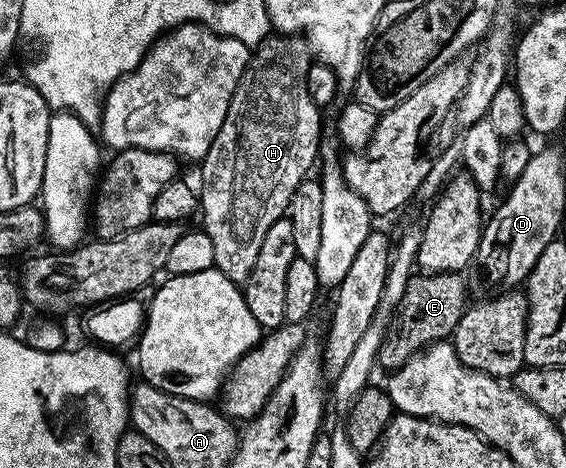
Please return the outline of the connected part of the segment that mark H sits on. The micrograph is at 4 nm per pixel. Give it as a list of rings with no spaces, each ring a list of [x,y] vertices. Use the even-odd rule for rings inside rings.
[[[275,34],[264,39],[254,49],[241,82],[237,82],[237,90],[233,90],[233,98],[229,102],[225,122],[221,122],[221,130],[217,130],[217,138],[213,138],[209,150],[203,155],[203,192],[201,188],[198,193],[201,216],[203,212],[201,228],[213,242],[215,267],[234,284],[246,284],[249,270],[253,270],[253,265],[257,263],[261,241],[265,239],[269,226],[284,219],[293,190],[297,190],[299,183],[308,179],[310,172],[307,171],[314,166],[315,160],[317,164],[320,159],[321,108],[313,102],[307,89],[307,71],[312,63],[310,48],[306,40],[298,35]]]

